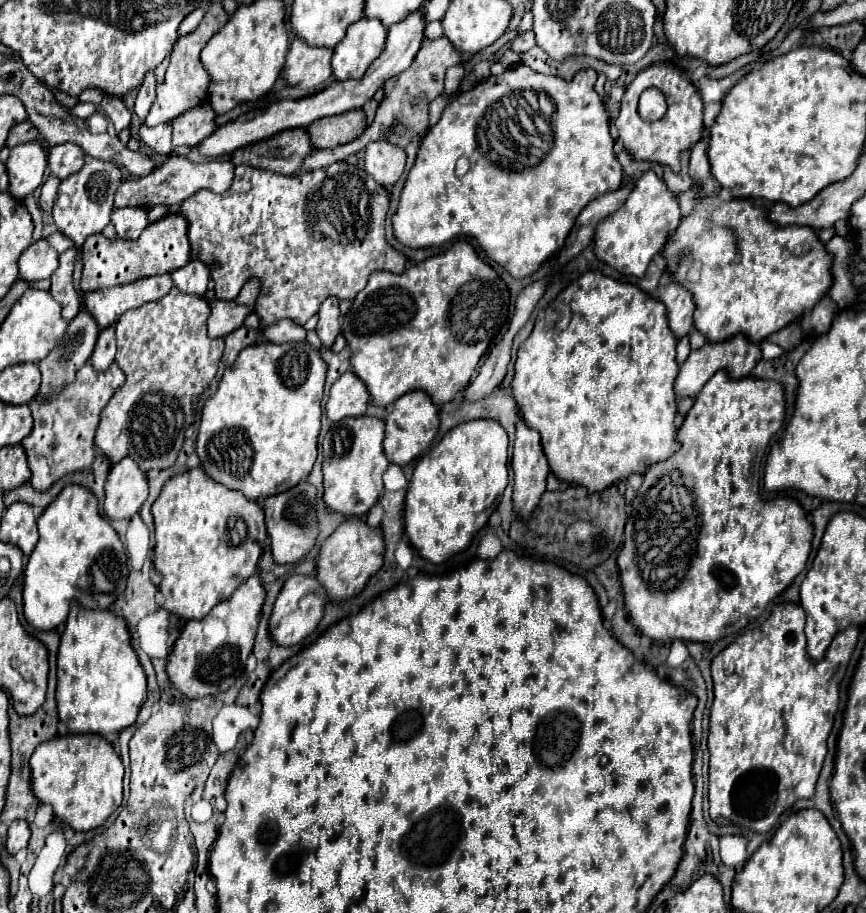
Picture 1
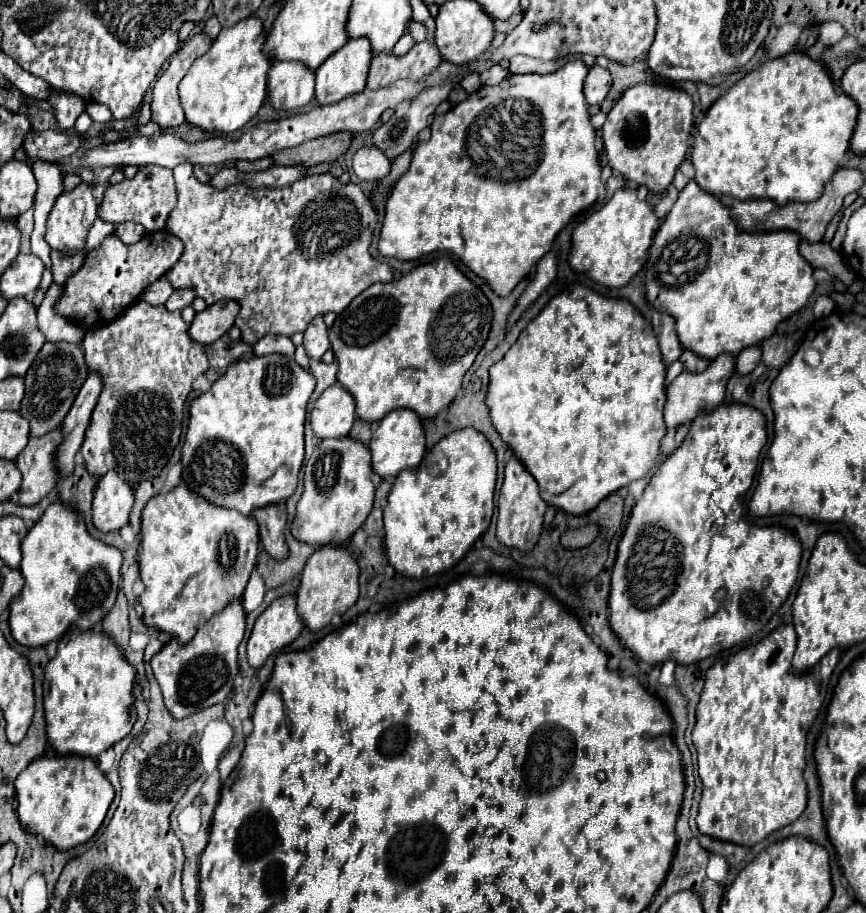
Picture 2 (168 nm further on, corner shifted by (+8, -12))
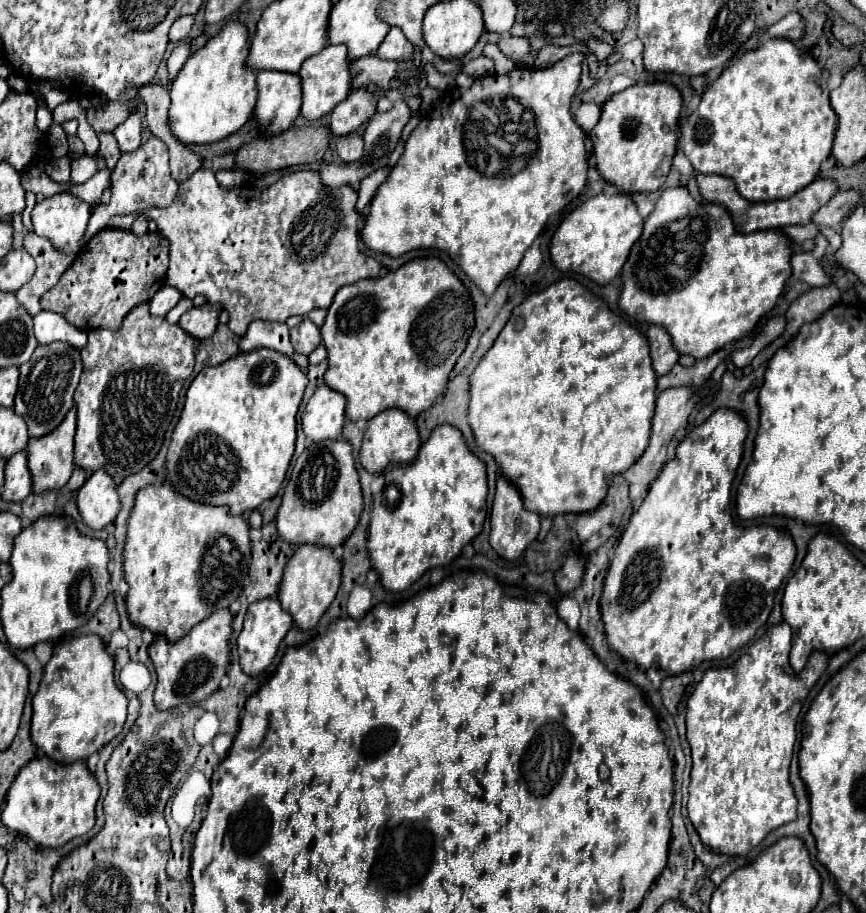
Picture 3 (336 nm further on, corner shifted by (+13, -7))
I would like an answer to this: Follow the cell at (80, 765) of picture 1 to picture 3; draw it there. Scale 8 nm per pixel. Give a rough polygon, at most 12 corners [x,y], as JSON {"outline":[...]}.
{"outline":[[38,756],[2,822],[58,848],[92,830],[100,784],[84,760]]}

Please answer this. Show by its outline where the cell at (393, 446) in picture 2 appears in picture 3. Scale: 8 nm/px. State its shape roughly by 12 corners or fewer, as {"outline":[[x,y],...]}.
{"outline":[[400,408],[368,422],[360,464],[380,474],[414,462],[416,422]]}

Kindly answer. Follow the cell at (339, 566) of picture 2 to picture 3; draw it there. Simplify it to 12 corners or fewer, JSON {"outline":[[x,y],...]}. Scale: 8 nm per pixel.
{"outline":[[298,546],[278,600],[310,630],[336,598],[342,562]]}

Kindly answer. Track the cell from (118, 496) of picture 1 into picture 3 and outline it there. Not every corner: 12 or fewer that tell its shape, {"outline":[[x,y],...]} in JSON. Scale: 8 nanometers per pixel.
{"outline":[[102,468],[78,490],[84,524],[102,530],[120,512],[116,484]]}

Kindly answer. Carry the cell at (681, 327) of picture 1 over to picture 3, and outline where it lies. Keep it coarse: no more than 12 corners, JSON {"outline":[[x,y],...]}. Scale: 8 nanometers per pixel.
{"outline":[[662,326],[648,328],[656,376],[678,362],[670,334]]}

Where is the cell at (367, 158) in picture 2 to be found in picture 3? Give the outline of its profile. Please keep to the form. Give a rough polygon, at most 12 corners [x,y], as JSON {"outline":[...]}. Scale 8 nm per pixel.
{"outline":[[358,134],[340,138],[342,162],[356,162],[364,156],[364,142]]}

